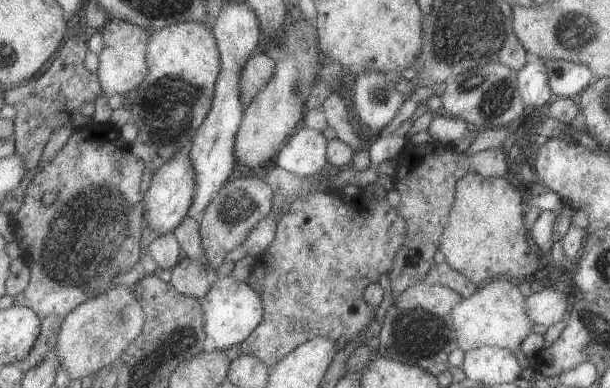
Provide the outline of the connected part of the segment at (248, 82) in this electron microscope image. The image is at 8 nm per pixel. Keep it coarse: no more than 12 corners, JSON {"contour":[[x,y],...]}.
{"contour":[[254,54],[241,88],[247,108],[277,72],[274,58]]}

